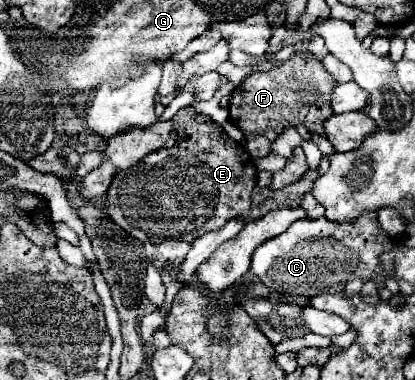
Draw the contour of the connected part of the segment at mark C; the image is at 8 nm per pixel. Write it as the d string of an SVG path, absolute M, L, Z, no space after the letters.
M362 214L352 226L340 226L336 222L328 222L326 218L304 218L292 222L284 234L260 244L252 254L250 270L270 290L306 298L318 294L338 294L356 278L370 280L376 276L378 288L382 288L386 272L378 266L378 256L386 248L392 248L392 240L378 226L376 214Z

